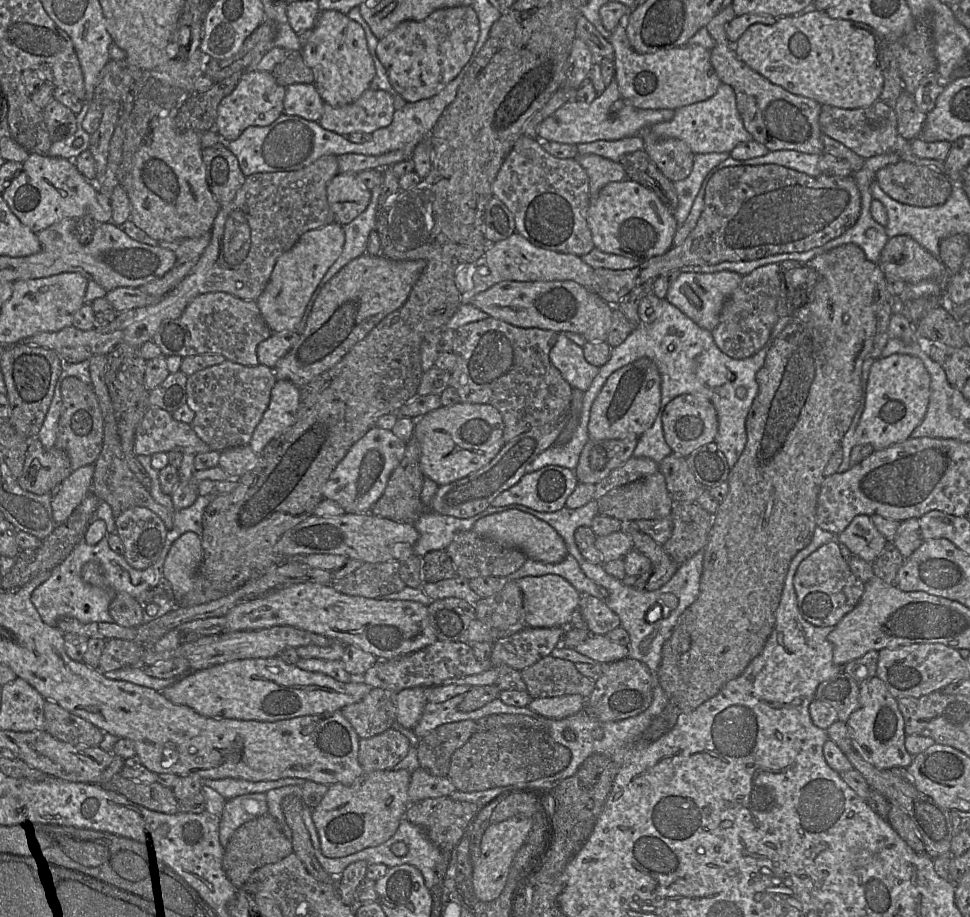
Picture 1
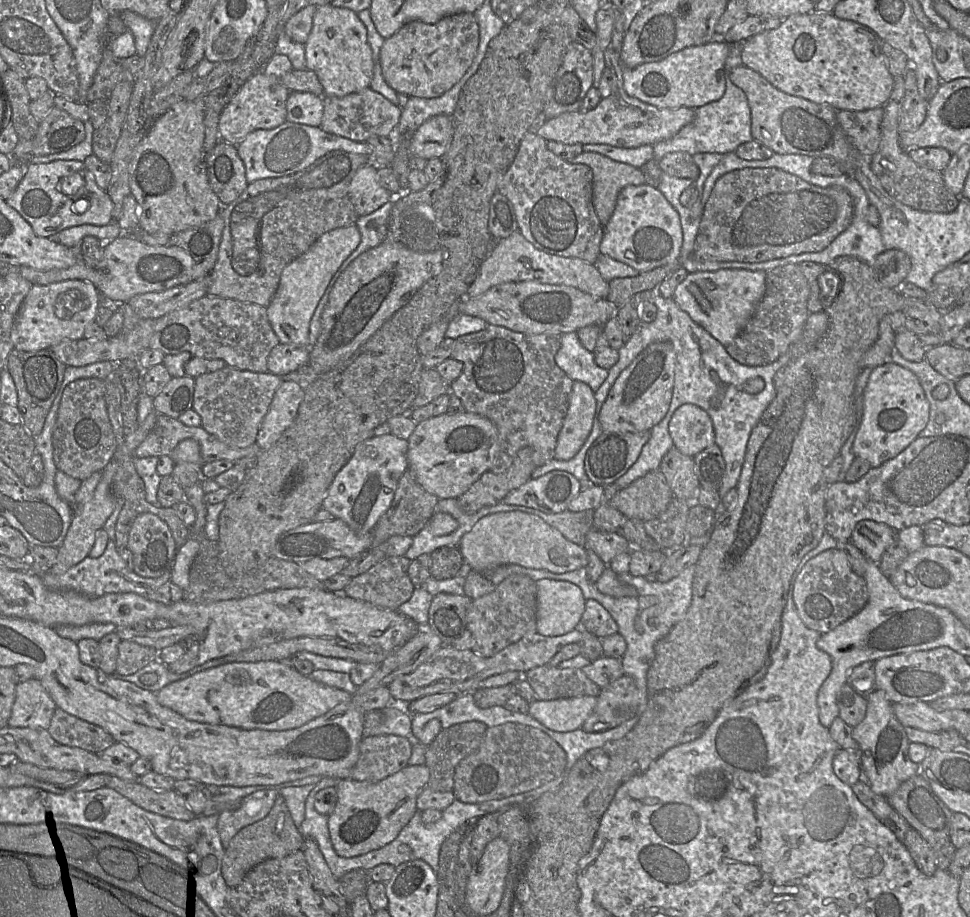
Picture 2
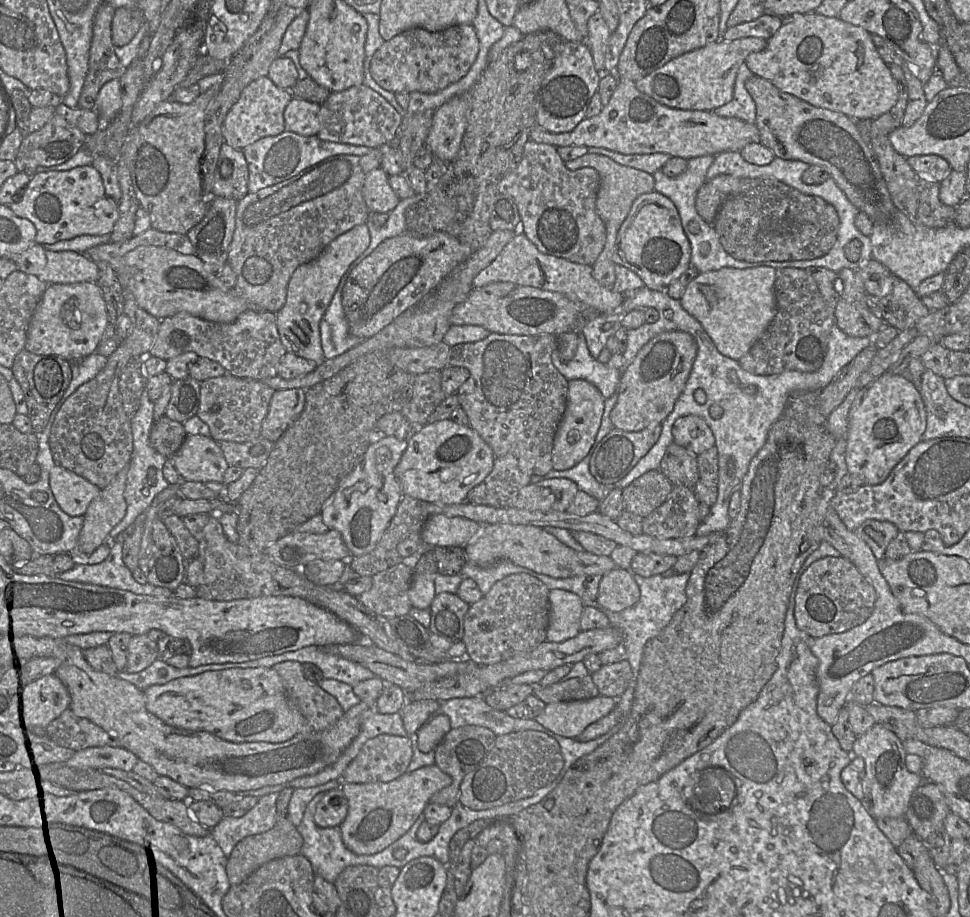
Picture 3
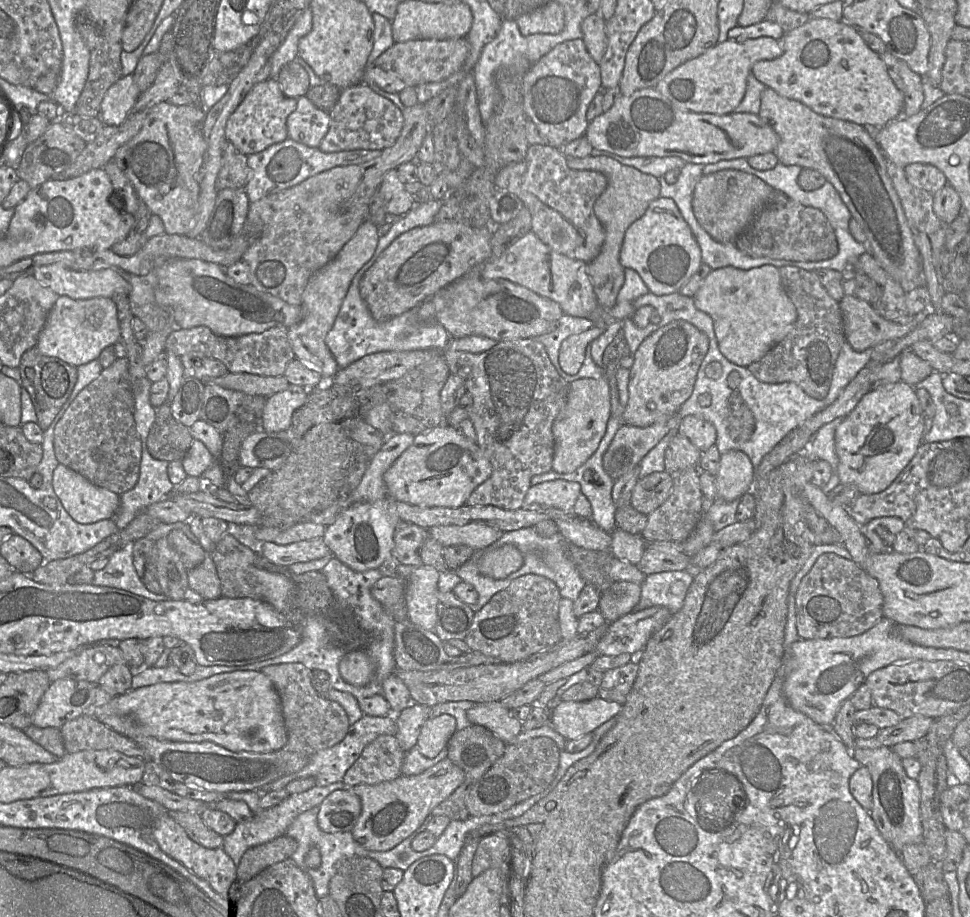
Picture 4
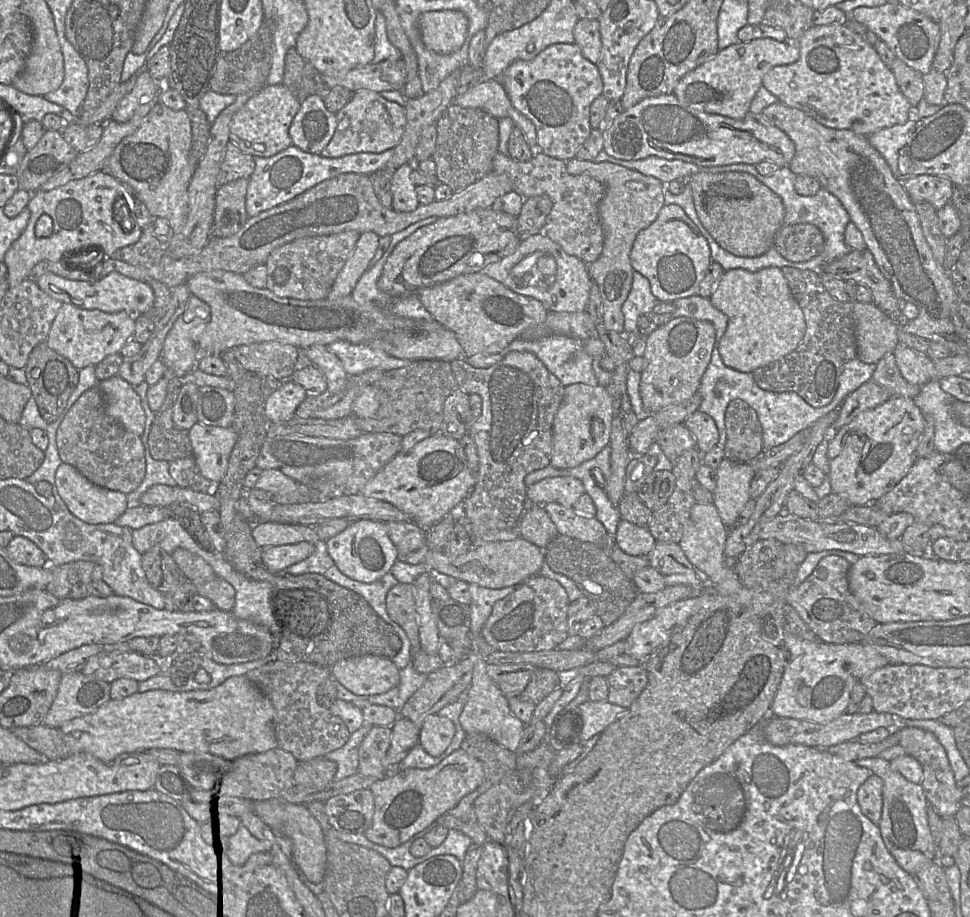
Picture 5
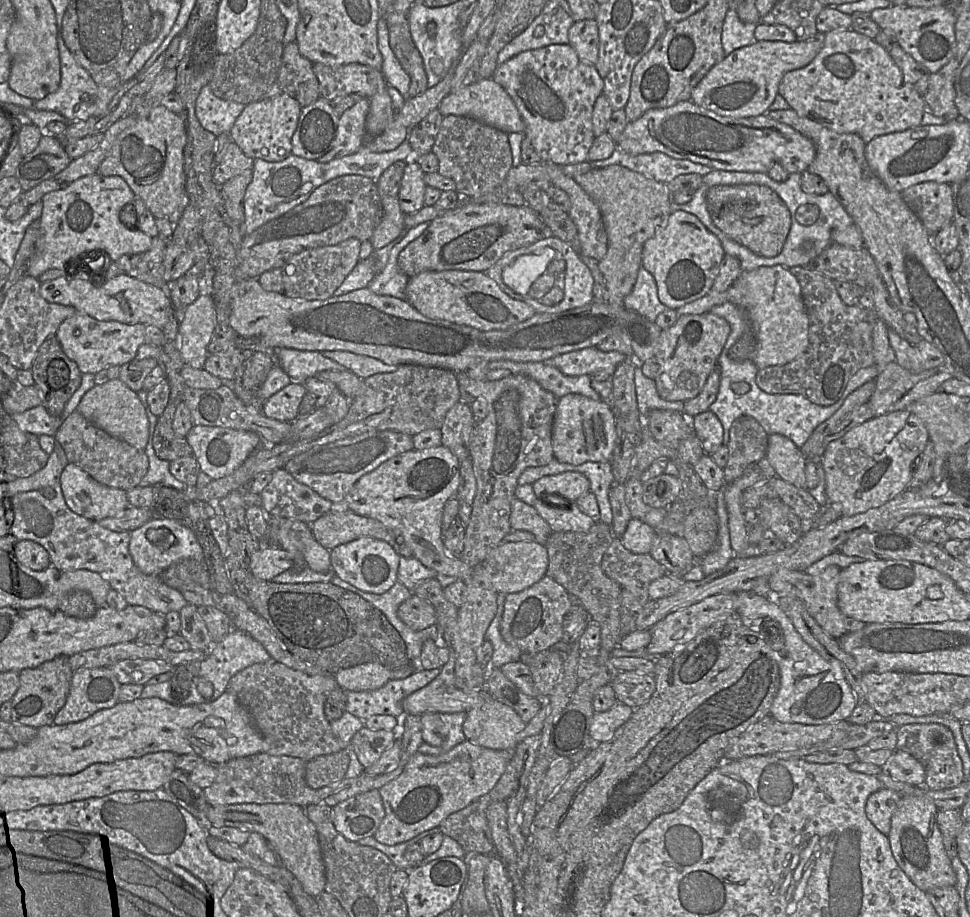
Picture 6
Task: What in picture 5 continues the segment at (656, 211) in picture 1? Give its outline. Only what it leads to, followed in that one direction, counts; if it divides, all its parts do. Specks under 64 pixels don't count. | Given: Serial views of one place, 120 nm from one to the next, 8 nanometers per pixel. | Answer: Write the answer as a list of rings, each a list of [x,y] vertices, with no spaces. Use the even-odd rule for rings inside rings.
[[[665,204],[656,220],[637,235],[630,261],[633,269],[649,280],[651,292],[660,302],[673,302],[697,295],[712,258],[707,240],[684,210]]]

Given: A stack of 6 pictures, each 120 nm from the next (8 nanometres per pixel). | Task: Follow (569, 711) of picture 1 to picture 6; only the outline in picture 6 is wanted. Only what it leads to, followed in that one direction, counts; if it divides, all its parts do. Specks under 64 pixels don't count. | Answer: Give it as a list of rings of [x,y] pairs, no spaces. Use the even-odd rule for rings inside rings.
[[[617,702],[605,712],[595,712],[590,725],[589,734],[595,744],[606,742],[615,731],[629,720],[634,709]]]

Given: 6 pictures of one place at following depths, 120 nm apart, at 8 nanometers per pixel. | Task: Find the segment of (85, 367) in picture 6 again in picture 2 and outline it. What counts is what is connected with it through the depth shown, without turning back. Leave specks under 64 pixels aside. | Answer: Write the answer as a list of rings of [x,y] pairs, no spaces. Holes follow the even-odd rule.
[[[64,280],[49,285],[33,285],[25,297],[11,332],[15,350],[26,352],[50,349],[70,339],[84,338],[86,326],[95,321],[101,295],[90,281]]]

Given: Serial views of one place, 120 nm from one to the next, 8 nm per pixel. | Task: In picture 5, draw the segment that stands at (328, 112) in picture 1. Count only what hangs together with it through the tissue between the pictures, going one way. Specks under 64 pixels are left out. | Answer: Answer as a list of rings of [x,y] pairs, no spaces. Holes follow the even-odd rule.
[[[368,89],[355,91],[352,99],[336,113],[336,120],[333,137],[319,154],[322,157],[338,158],[348,154],[382,153],[393,149],[401,140],[406,124],[404,107]]]

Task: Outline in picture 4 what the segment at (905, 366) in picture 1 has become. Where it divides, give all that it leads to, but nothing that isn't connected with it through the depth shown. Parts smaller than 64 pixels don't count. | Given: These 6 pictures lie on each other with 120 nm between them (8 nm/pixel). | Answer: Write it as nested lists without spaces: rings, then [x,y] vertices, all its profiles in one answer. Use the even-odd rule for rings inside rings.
[[[900,380],[866,393],[856,407],[844,417],[835,431],[835,451],[838,456],[837,474],[841,484],[855,485],[861,494],[884,491],[915,456],[924,437],[924,420],[916,389]]]

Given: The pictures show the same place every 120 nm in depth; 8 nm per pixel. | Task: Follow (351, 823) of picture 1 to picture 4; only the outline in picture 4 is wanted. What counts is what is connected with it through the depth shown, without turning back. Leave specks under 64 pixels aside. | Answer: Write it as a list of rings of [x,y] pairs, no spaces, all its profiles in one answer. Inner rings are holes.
[[[444,758],[417,775],[400,775],[394,780],[383,781],[373,785],[355,785],[352,787],[352,791],[360,798],[362,810],[351,833],[354,839],[367,850],[388,851],[412,834],[431,814],[432,810],[449,797],[463,781],[463,770],[448,758]]]

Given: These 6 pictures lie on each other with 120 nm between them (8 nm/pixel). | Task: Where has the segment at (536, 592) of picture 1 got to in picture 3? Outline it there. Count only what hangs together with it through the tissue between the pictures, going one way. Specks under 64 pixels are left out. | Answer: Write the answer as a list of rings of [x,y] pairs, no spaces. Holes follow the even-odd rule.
[[[563,589],[549,591],[550,619],[546,641],[563,642],[581,631],[580,618],[584,604],[573,592]]]

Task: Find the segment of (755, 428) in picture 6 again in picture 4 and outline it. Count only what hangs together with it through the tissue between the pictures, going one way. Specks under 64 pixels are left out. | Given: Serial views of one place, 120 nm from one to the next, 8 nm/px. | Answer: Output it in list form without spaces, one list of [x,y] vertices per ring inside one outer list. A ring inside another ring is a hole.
[[[733,391],[728,399],[728,430],[737,442],[748,441],[755,430],[753,414],[738,391]]]

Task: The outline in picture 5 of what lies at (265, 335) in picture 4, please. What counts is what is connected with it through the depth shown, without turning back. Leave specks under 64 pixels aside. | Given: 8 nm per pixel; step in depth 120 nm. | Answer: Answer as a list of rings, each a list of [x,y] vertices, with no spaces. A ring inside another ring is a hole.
[[[277,341],[253,343],[230,350],[248,371],[265,378],[289,379],[295,370],[299,348]]]

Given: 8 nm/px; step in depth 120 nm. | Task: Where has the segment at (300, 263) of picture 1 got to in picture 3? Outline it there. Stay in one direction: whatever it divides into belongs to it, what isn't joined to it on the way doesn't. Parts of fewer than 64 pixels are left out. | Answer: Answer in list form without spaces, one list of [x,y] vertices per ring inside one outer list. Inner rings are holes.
[[[364,223],[332,240],[313,260],[298,266],[288,285],[286,301],[276,312],[279,336],[286,351],[305,358],[316,365],[324,360],[319,324],[330,304],[342,277],[349,274],[349,267],[369,246],[370,232]]]

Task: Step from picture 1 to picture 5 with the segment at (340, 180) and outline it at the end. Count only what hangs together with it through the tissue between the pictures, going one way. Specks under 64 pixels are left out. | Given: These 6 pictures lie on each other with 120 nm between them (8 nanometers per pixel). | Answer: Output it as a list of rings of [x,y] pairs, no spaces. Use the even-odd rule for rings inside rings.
[[[404,164],[393,172],[391,209],[396,212],[411,212],[420,205],[415,192],[416,185],[410,178],[413,169],[416,169],[414,165]]]

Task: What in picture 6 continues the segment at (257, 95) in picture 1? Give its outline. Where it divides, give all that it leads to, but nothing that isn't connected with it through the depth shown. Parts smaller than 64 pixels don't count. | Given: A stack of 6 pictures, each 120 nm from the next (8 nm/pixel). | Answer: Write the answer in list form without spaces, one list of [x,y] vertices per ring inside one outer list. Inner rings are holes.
[[[284,92],[251,102],[245,105],[235,121],[229,133],[230,138],[250,158],[280,162],[291,155],[291,139],[297,128],[301,109],[299,102]]]

